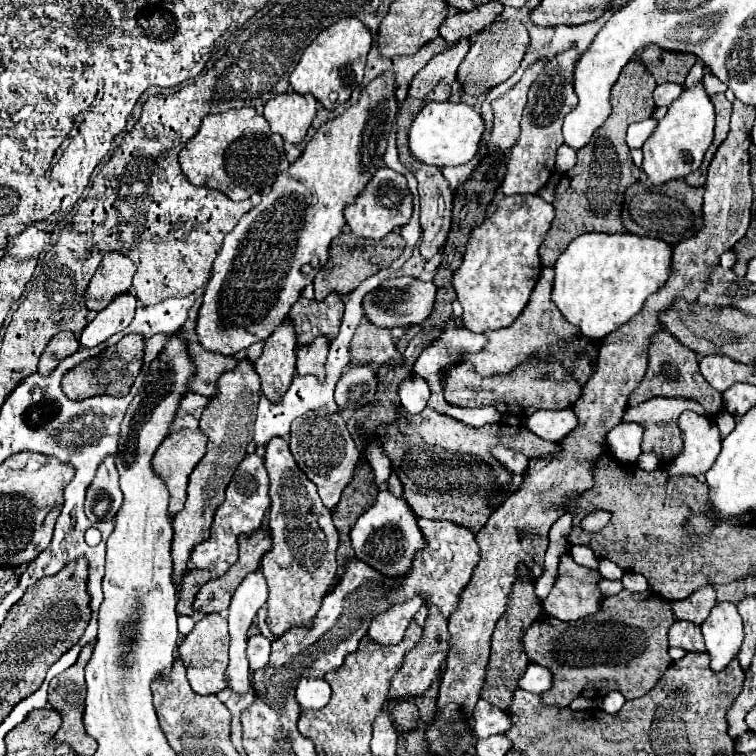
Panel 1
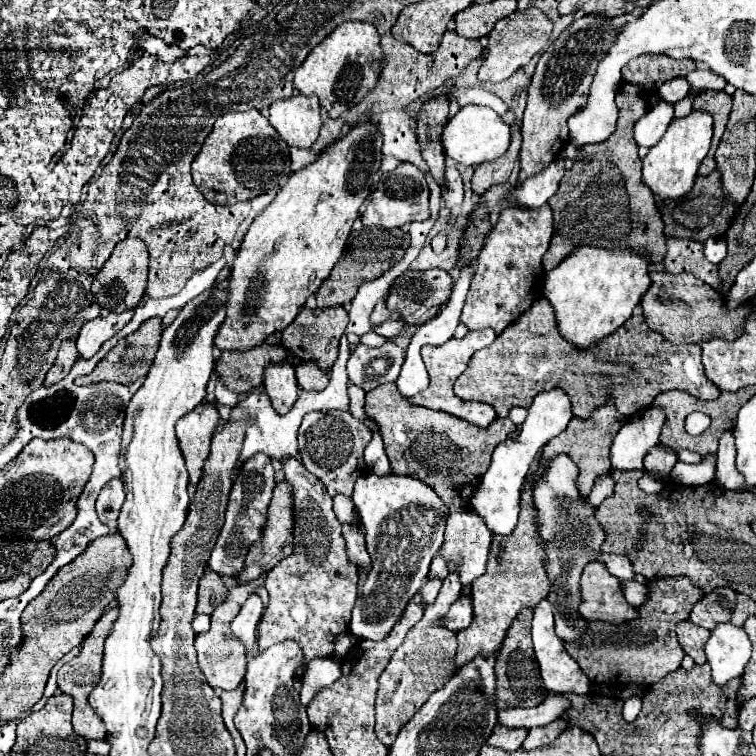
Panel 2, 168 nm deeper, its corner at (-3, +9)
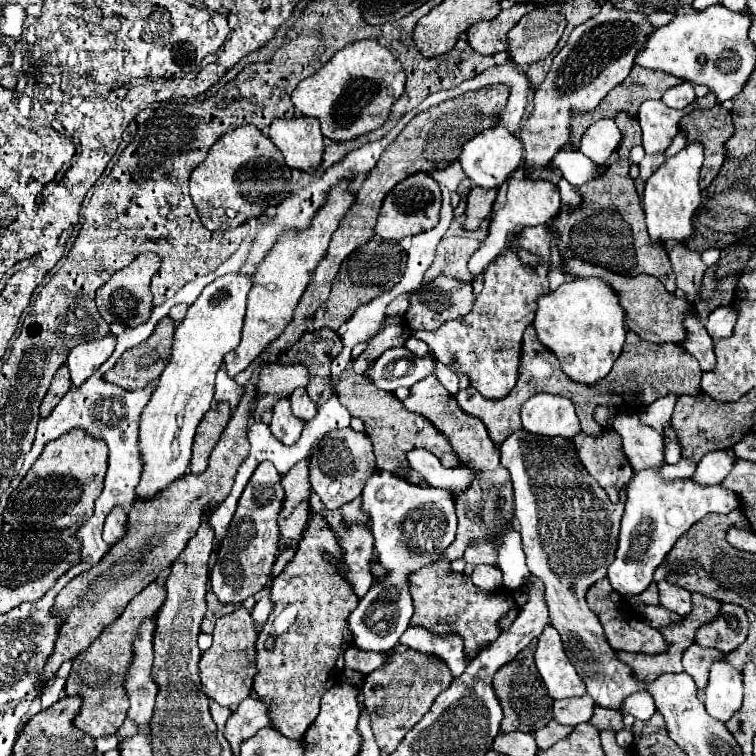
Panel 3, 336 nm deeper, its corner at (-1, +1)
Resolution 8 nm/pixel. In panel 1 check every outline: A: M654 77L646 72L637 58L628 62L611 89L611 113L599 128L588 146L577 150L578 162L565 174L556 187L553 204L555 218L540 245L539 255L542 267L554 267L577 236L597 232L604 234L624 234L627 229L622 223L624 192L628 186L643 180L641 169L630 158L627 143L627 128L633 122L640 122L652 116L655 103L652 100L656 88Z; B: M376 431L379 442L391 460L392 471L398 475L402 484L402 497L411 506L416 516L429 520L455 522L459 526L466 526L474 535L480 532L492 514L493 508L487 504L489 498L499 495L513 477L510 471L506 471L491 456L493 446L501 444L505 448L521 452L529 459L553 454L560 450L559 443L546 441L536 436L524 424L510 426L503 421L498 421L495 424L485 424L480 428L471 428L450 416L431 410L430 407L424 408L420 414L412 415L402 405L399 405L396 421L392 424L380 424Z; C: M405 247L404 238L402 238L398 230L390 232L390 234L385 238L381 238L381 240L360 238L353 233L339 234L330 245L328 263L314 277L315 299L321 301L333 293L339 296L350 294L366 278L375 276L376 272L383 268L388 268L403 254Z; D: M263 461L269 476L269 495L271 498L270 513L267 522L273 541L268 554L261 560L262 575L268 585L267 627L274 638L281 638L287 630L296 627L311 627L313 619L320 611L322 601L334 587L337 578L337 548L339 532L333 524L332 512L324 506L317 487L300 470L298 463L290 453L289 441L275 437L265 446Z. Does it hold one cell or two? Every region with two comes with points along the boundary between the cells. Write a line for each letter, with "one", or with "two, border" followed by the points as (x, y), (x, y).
A: one
B: one
C: one
D: one

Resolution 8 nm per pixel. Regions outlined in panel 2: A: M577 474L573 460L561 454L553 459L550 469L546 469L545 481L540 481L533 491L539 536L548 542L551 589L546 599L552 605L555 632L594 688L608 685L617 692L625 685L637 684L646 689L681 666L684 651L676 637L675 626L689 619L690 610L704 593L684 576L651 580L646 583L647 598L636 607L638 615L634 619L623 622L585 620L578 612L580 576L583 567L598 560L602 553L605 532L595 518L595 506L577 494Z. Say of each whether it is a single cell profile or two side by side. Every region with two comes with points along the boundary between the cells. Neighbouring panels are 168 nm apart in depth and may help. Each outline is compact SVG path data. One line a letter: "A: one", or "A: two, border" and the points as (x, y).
A: two, border (587, 620), (577, 640), (562, 640)

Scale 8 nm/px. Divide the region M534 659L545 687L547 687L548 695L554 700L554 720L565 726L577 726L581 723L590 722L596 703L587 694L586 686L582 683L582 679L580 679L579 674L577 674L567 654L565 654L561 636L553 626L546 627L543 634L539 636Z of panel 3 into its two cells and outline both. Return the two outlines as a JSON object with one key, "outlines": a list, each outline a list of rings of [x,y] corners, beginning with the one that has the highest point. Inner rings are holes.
{"outlines":[[[[548,626],[538,638],[534,654],[535,665],[553,700],[581,697],[587,694],[586,686],[569,661],[561,636]]],[[[589,694],[581,697],[554,700],[554,720],[565,726],[577,726],[590,722],[596,703]]]]}

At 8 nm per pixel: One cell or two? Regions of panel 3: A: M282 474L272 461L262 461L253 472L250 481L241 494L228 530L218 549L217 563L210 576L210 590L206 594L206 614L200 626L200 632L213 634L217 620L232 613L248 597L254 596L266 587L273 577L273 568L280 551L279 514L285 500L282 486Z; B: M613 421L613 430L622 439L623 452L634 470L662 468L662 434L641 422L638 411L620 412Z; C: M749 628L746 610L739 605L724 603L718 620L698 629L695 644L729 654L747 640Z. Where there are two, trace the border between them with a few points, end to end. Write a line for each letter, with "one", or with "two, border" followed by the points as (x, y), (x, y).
A: two, border (209, 590), (221, 602), (231, 603), (235, 606)
B: one
C: one

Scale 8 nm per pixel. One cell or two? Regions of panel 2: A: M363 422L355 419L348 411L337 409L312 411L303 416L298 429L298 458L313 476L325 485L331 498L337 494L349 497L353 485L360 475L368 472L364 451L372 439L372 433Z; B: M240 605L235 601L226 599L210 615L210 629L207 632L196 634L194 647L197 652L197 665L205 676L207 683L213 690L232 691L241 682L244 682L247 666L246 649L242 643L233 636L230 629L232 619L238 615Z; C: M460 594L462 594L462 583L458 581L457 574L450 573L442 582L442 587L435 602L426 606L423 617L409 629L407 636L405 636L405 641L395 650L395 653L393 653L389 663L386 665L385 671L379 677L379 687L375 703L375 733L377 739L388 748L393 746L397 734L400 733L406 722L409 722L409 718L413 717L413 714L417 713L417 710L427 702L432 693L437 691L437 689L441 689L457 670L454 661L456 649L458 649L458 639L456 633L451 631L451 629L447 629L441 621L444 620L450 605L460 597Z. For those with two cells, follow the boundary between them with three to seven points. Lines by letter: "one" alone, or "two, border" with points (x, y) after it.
A: one
B: one
C: one

